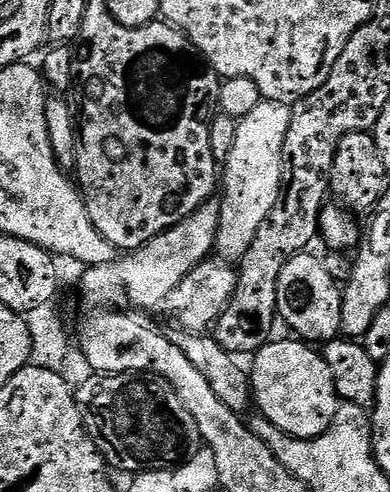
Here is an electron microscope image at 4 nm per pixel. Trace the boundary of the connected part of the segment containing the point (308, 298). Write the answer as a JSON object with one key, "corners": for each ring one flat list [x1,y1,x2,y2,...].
{"corners":[[312,252,298,253,283,267,277,284,277,311,282,322,286,321,294,329,298,338,309,343,324,343,334,340,341,333,341,294,342,286,328,273,321,257,312,257]]}

